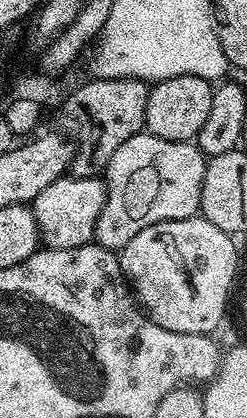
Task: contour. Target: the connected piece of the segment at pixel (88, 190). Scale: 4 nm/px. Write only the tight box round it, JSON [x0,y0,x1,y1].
[29,177,107,249]

